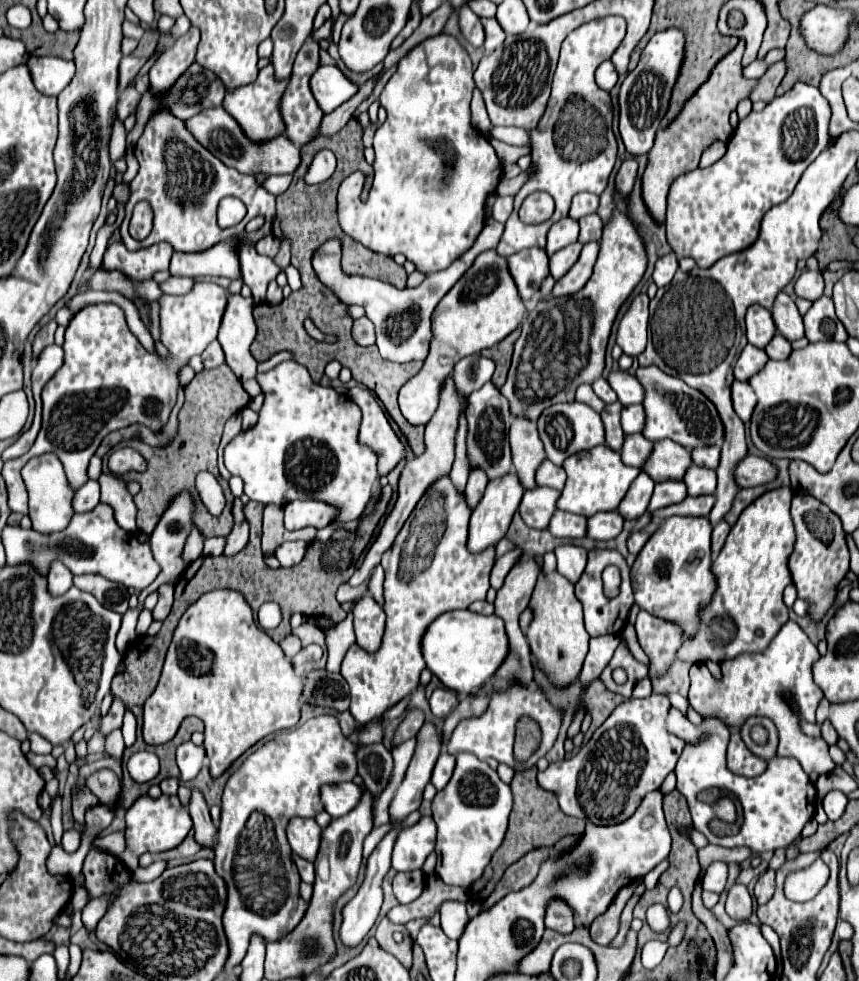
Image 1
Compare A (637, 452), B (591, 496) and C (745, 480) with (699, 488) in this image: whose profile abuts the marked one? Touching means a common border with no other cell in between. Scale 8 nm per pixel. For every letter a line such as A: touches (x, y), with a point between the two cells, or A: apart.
A: apart
B: apart
C: apart

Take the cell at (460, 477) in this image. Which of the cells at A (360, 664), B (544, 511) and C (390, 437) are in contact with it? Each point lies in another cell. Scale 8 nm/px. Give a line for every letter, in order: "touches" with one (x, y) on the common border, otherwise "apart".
A: touches (454, 485)
B: apart
C: apart

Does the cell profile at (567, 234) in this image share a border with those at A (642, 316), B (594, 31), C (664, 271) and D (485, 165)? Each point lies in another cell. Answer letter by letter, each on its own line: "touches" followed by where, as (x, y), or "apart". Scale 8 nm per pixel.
A: apart
B: touches (550, 228)
C: apart
D: apart

